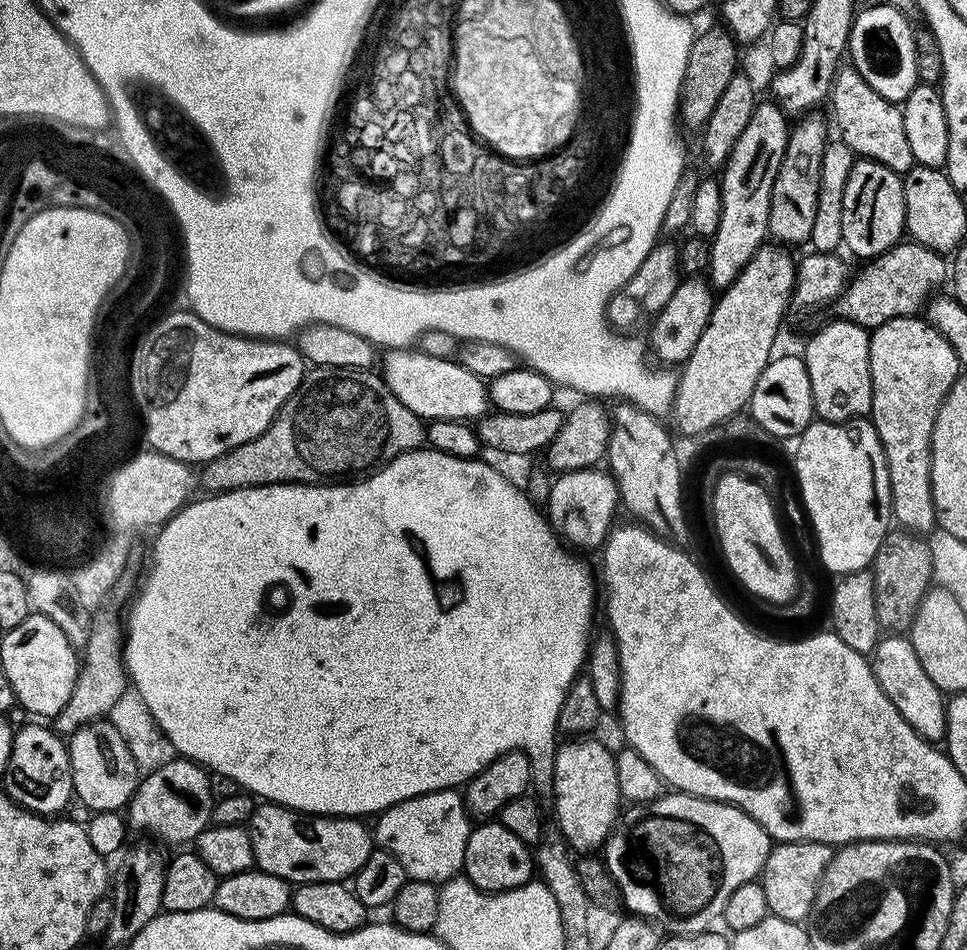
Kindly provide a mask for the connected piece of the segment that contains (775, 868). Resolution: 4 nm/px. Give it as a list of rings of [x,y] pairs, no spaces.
[[[813,840],[777,843],[766,858],[766,866],[762,873],[769,913],[783,920],[807,921],[812,904],[816,901],[816,891],[820,889],[820,880],[824,876],[824,871],[828,869],[833,855],[833,845]]]

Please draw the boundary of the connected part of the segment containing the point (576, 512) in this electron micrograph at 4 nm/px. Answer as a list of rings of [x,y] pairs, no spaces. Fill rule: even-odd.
[[[597,466],[559,473],[550,484],[546,515],[556,535],[569,549],[599,549],[614,527],[612,519],[616,516],[616,508],[618,512],[620,507],[620,491],[616,479],[611,472]]]

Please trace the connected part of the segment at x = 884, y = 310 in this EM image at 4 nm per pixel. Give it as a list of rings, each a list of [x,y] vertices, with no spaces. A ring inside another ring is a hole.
[[[915,242],[895,244],[888,252],[871,257],[865,264],[868,265],[857,276],[855,273],[849,279],[844,292],[834,301],[834,309],[839,319],[869,330],[894,318],[917,315],[943,289],[940,288],[943,284],[945,287],[950,276],[949,261],[941,253]]]

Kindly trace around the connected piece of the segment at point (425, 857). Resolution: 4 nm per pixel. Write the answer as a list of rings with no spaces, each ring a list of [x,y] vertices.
[[[444,789],[398,803],[377,817],[374,838],[383,850],[395,854],[409,879],[443,884],[462,871],[472,829],[467,803],[457,789]]]

